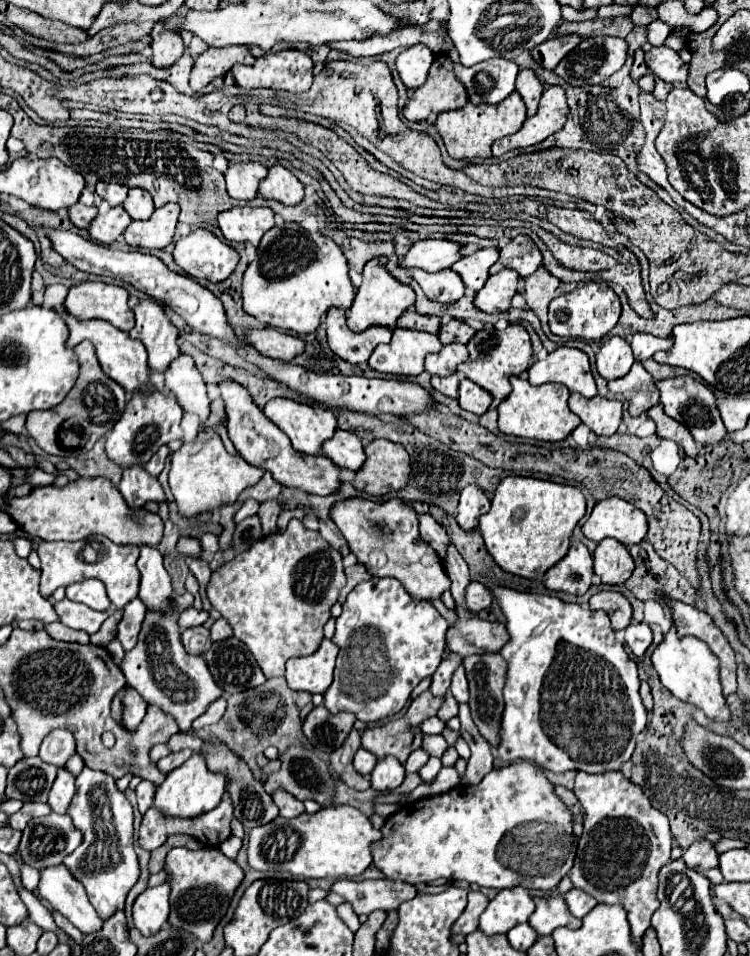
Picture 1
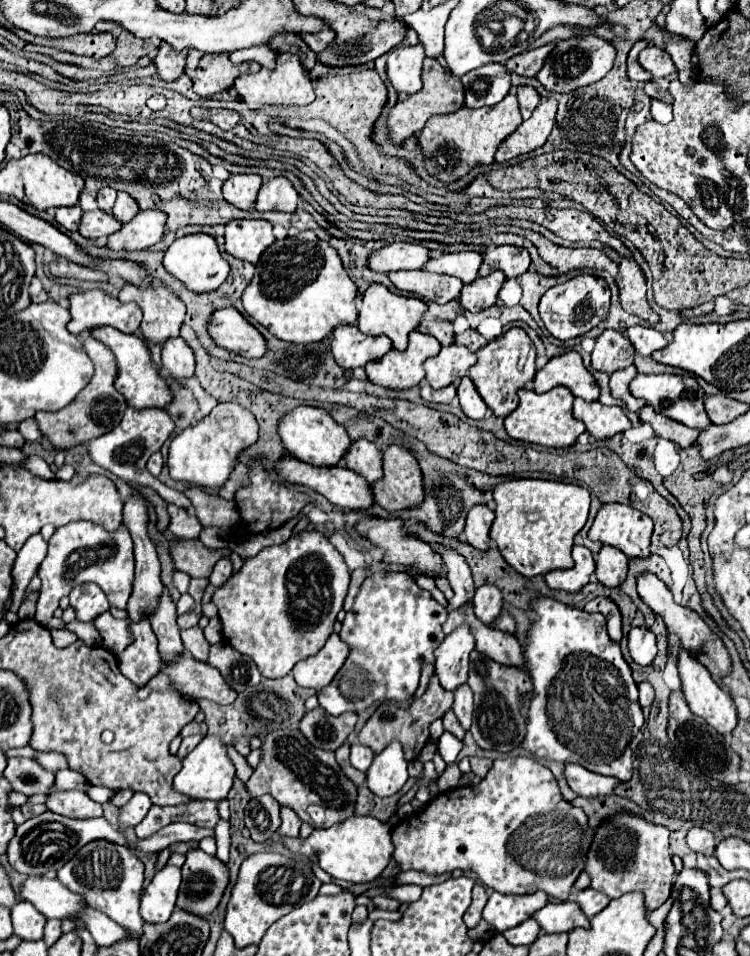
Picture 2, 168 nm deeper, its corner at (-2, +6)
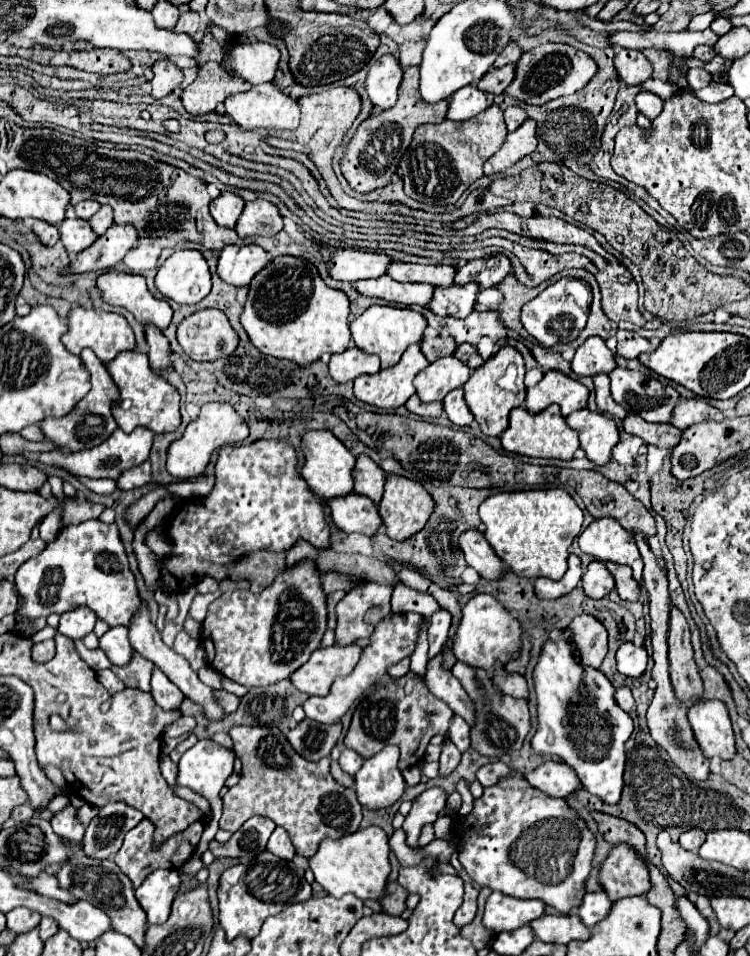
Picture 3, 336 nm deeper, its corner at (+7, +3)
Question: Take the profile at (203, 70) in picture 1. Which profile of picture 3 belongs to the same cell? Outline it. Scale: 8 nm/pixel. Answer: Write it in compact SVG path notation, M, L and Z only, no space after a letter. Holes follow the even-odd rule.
M208 61L204 67L198 69L198 77L190 83L182 93L184 109L198 117L214 111L228 95L244 93L252 85L240 77L230 77L222 65Z

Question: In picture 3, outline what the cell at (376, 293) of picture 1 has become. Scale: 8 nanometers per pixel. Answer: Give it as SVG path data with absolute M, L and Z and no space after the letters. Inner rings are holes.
M372 305L360 317L350 323L352 339L358 349L366 351L368 355L378 355L382 361L382 369L396 365L404 353L404 349L412 343L420 343L426 329L426 319L410 309L398 309L390 305Z

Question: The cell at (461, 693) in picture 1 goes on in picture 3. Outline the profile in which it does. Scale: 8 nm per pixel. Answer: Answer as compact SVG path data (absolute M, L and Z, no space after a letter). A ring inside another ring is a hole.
M460 715L452 717L450 741L458 747L460 753L466 753L470 749L470 727L468 727L468 723Z

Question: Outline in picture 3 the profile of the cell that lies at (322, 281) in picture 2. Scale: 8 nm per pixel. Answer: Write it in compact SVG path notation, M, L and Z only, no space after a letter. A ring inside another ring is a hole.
M282 255L268 263L250 283L240 323L260 353L308 367L318 361L322 353L342 353L350 347L348 305L348 297L342 291L330 289L310 261Z

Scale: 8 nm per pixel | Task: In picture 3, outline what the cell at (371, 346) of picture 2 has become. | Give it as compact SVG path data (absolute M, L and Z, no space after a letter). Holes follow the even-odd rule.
M358 347L346 349L344 353L332 355L330 359L330 375L338 383L348 383L360 375L374 375L378 371L380 371L378 355L366 355Z

